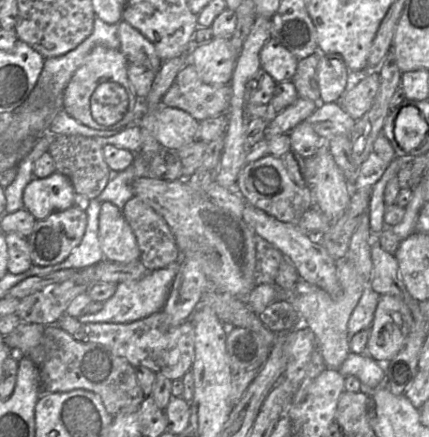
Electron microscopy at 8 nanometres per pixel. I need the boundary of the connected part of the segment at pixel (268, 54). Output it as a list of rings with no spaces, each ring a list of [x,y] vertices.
[[[273,37],[260,50],[260,67],[277,83],[292,81],[299,59]]]

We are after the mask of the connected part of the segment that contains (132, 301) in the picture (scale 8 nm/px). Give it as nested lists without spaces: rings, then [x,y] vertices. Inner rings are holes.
[[[160,268],[149,271],[139,280],[120,283],[114,295],[103,303],[95,313],[78,317],[78,320],[88,324],[127,325],[142,320],[152,314],[162,311],[175,278],[174,268]]]

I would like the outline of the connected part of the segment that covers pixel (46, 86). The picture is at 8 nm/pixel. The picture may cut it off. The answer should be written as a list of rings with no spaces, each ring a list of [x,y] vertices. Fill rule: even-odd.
[[[95,15],[94,28],[91,35],[89,35],[76,48],[67,52],[66,54],[58,56],[58,57],[47,58],[44,60],[43,69],[41,71],[41,74],[38,77],[36,85],[34,86],[29,96],[26,98],[26,100],[17,109],[14,110],[14,119],[4,132],[4,136],[9,136],[9,138],[12,138],[16,142],[19,142],[17,152],[20,153],[20,157],[24,158],[31,151],[38,137],[40,135],[47,134],[48,132],[54,135],[81,135],[81,136],[86,136],[86,137],[106,138],[106,137],[113,137],[120,131],[120,130],[101,131],[101,130],[91,129],[89,127],[86,127],[80,124],[80,122],[70,117],[63,110],[64,89],[66,88],[67,84],[69,83],[76,69],[81,65],[83,59],[96,46],[104,46],[107,48],[120,50],[120,40],[118,37],[118,24],[105,23],[98,16]]]

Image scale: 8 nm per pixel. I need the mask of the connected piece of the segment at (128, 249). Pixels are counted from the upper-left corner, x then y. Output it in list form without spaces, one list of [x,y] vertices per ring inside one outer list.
[[[110,202],[101,203],[98,238],[107,261],[128,264],[140,261],[140,250],[122,210]]]

